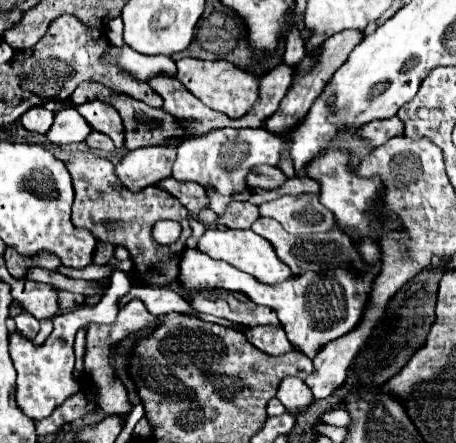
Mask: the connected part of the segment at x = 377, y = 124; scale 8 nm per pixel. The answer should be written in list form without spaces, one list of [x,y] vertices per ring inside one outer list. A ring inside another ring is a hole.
[[[393,116],[387,120],[375,120],[373,124],[365,124],[363,128],[357,130],[355,138],[369,142],[371,146],[381,146],[397,134],[403,134],[403,122],[397,116]]]

